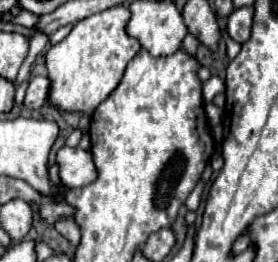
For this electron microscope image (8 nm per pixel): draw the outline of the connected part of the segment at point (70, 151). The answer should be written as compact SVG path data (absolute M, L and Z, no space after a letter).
M62 147L56 163L60 167L60 181L68 187L84 187L96 179L96 165L90 151L80 147Z

